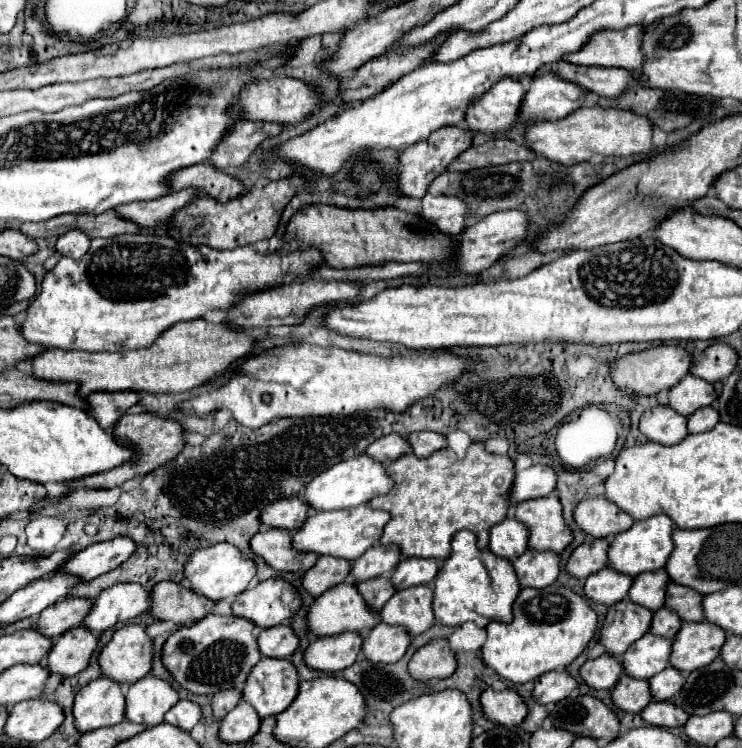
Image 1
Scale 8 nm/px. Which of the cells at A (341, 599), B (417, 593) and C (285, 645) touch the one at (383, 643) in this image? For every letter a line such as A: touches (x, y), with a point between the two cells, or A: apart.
A: touches (374, 627)
B: touches (400, 626)
C: apart

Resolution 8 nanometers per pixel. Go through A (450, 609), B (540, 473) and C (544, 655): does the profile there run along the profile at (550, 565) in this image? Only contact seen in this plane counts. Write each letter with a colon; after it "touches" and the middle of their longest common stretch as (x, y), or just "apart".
A: touches (516, 574)
B: apart
C: touches (537, 587)

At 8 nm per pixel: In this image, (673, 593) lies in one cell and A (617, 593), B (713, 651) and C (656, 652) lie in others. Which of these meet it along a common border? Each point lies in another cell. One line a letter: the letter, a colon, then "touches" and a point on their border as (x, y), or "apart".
A: apart
B: touches (693, 621)
C: apart

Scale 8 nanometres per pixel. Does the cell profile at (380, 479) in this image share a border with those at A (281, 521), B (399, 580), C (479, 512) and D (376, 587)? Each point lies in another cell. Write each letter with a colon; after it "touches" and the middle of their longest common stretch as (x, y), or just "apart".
A: touches (307, 503)
B: apart
C: touches (392, 487)
D: apart

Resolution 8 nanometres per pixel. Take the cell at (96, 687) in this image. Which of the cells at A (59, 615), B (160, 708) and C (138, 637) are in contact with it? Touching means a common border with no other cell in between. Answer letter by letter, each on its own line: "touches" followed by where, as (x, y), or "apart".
A: apart
B: touches (125, 702)
C: touches (113, 680)

